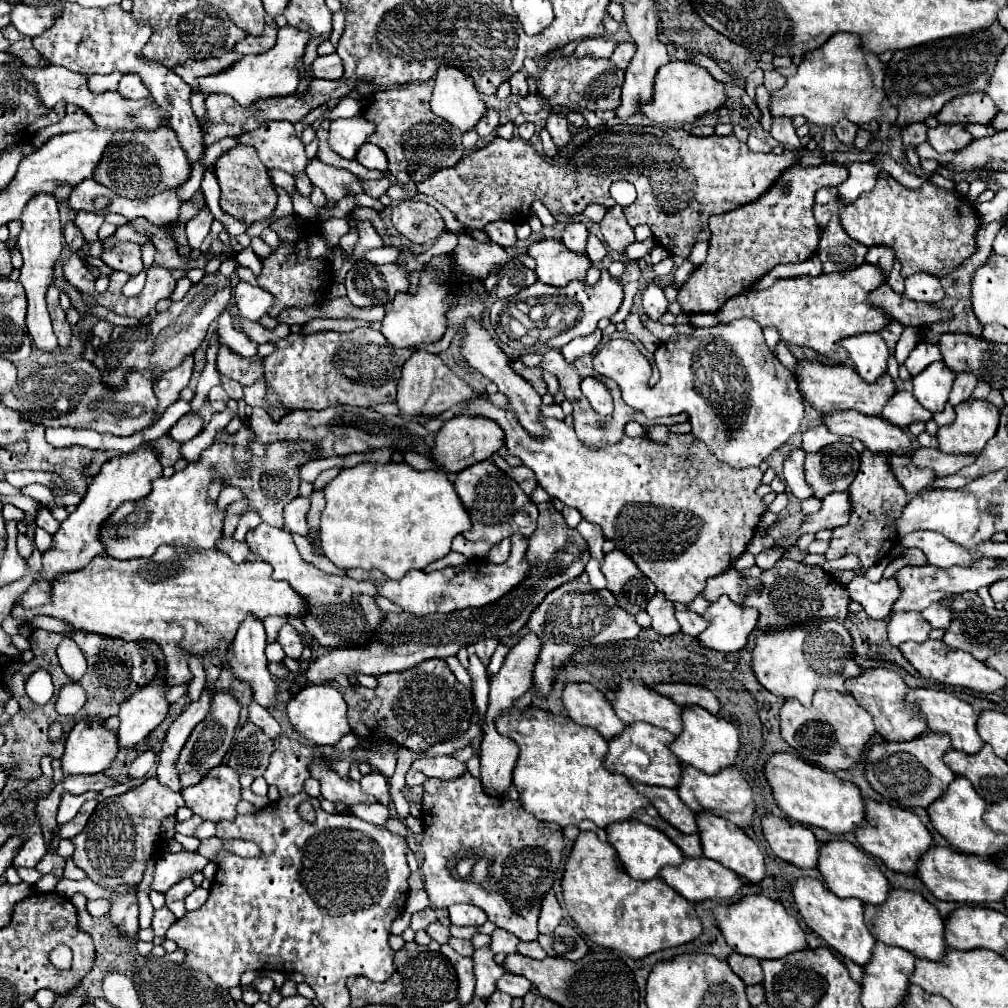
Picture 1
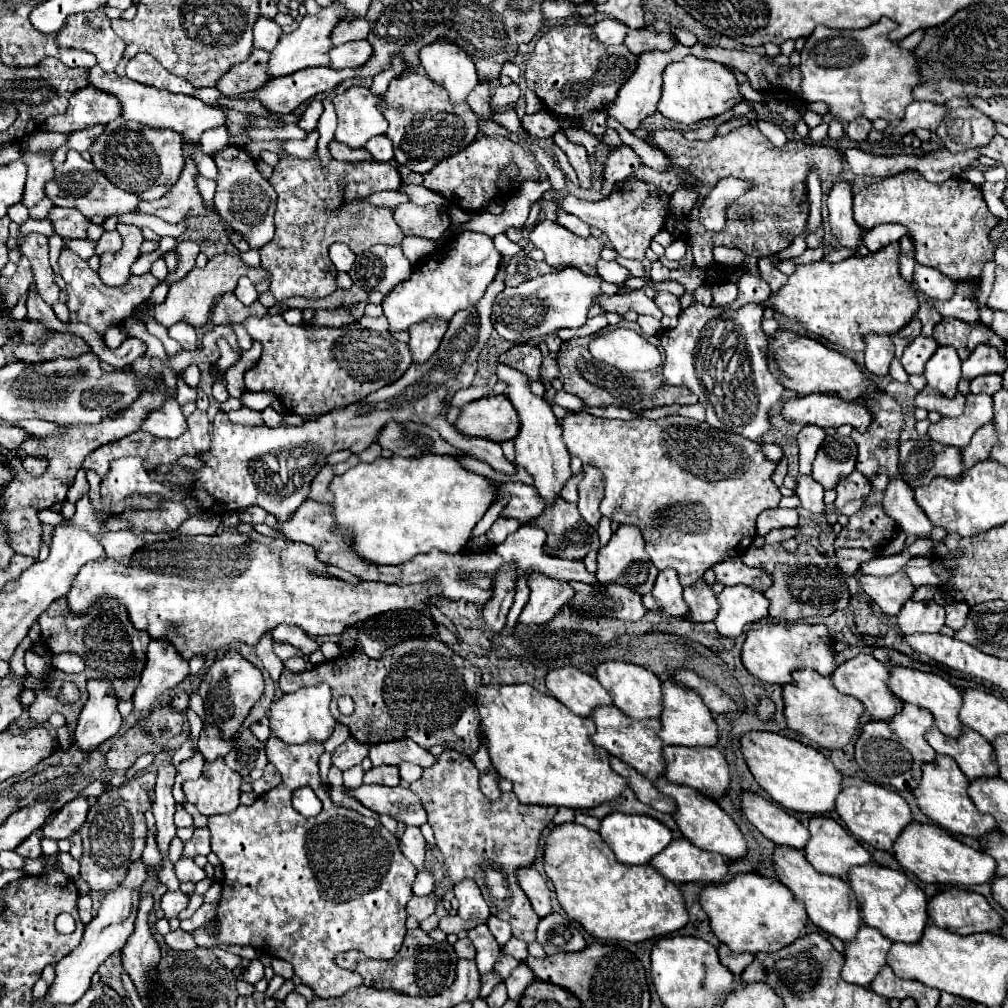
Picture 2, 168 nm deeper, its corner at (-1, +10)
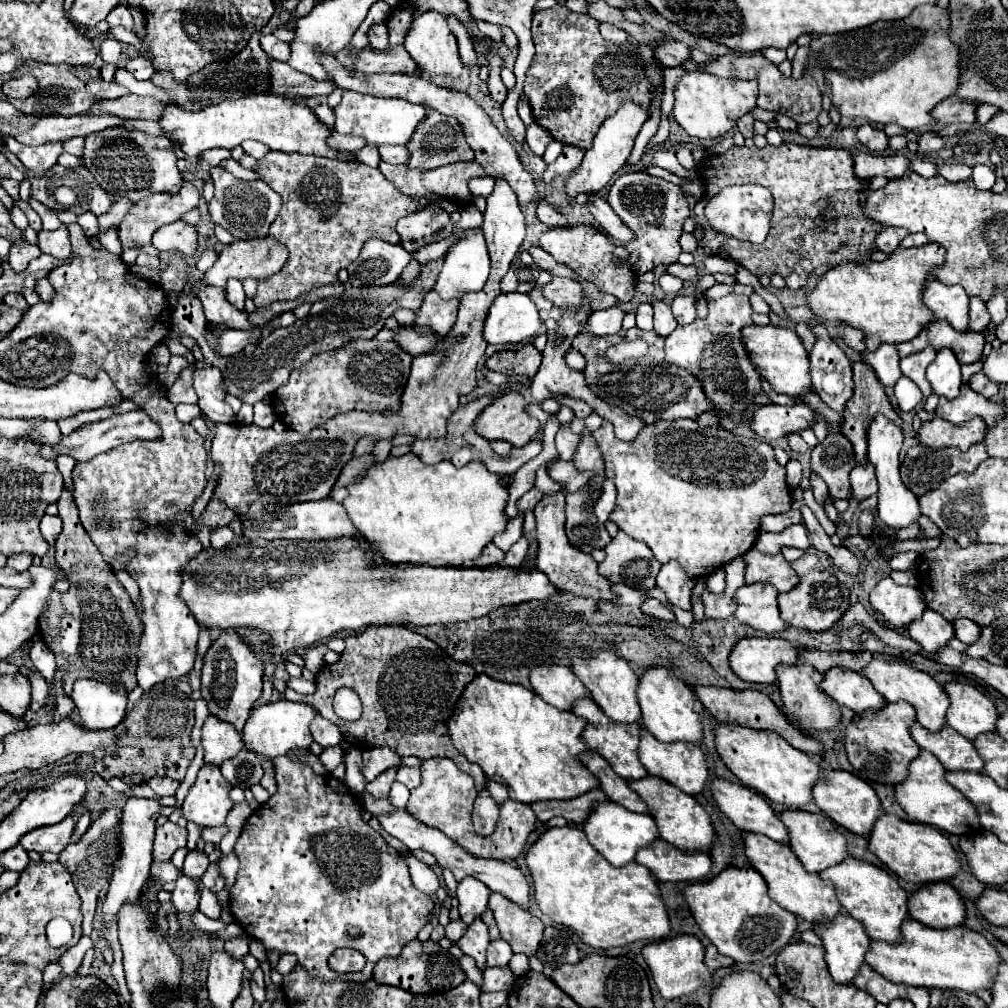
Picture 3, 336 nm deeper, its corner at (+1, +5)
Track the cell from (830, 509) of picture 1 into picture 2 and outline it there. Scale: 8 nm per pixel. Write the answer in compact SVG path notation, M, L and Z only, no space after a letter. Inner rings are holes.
M853 470L849 476L845 476L837 484L837 500L835 500L835 512L853 516L857 510L861 510L865 498L869 496L869 480L859 472Z

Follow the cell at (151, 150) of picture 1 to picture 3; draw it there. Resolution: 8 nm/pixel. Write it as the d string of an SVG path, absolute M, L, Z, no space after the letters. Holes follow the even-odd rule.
M111 127L95 135L87 135L83 163L89 171L93 171L97 183L107 193L129 197L131 201L147 199L153 193L177 193L183 185L183 177L177 169L177 157L167 137L125 131L123 127Z

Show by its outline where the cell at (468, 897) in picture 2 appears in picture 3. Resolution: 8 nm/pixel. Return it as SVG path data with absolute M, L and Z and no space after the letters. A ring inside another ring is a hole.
M473 877L463 879L457 885L457 899L459 899L459 913L461 913L461 921L463 923L473 923L475 919L479 919L485 909L487 909L487 899L489 899L491 891L479 883Z

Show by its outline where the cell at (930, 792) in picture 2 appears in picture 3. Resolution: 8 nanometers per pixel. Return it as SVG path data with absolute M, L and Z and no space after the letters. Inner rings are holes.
M929 751L921 753L921 759L915 759L909 767L909 777L903 781L903 785L895 787L895 797L899 805L905 809L905 813L919 823L931 825L939 831L951 833L951 835L967 835L971 831L979 831L979 815L977 809L945 779L945 767L931 755Z

